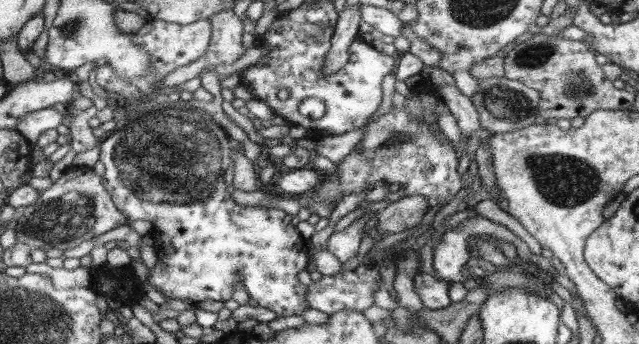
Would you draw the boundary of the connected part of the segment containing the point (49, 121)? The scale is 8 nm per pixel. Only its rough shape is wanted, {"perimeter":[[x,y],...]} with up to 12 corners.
{"perimeter":[[51,107],[18,117],[16,130],[36,143],[63,115]]}

